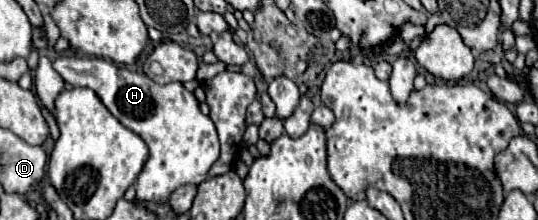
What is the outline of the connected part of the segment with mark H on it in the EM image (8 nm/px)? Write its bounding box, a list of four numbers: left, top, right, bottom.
[53,55,219,203]

